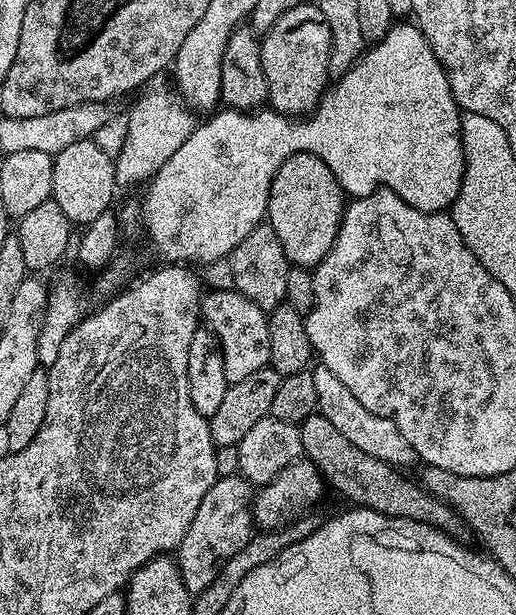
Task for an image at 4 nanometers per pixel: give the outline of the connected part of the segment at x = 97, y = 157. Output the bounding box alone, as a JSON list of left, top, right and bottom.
[51,139,115,227]

